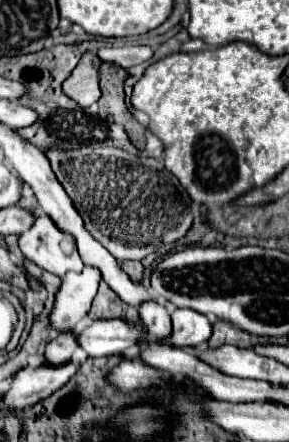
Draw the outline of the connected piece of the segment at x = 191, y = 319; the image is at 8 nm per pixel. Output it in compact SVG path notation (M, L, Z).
M193 309L173 311L173 331L167 339L155 339L155 343L169 347L201 347L211 337L211 323L205 315Z

